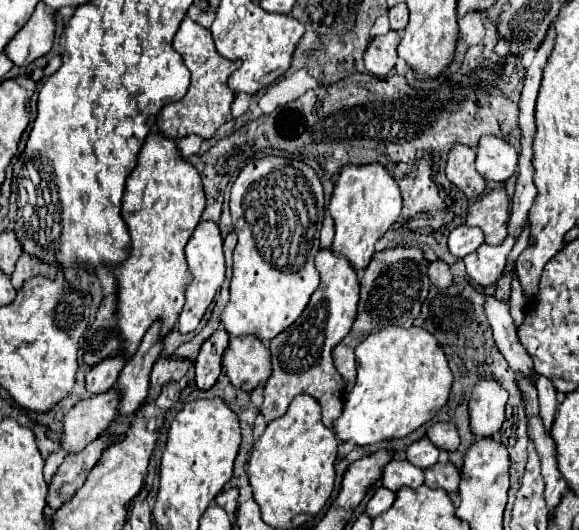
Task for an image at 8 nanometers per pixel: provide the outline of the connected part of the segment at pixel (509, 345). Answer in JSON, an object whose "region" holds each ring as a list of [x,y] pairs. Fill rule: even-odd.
{"region":[[[488,297],[486,299],[486,317],[494,329],[494,341],[496,341],[496,345],[500,345],[498,349],[506,357],[512,371],[520,371],[534,379],[532,359],[526,355],[524,347],[518,341],[516,327],[514,327],[508,307],[502,301],[498,301],[496,297]]]}

